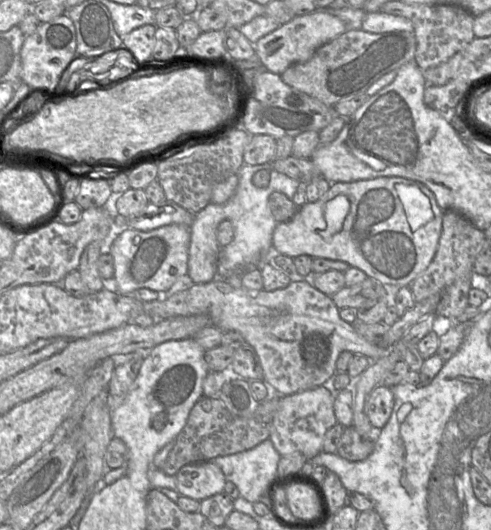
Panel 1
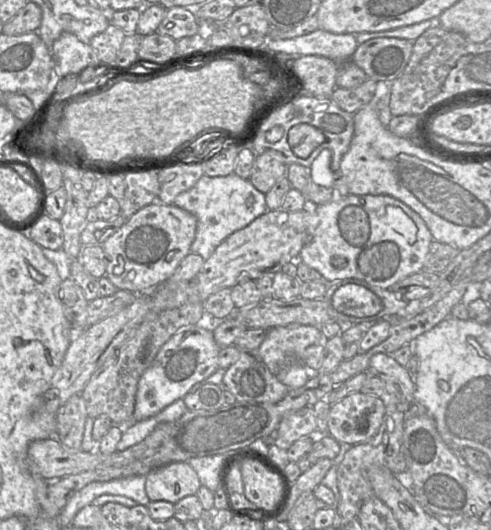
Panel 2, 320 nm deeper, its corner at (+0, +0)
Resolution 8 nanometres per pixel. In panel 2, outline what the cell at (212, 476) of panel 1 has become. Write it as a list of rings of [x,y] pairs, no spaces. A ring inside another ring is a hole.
[[[172,462],[146,475],[145,490],[151,502],[176,504],[187,496],[196,495],[201,486],[196,471],[188,462]]]

